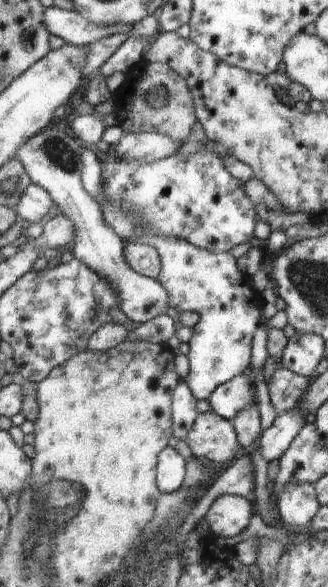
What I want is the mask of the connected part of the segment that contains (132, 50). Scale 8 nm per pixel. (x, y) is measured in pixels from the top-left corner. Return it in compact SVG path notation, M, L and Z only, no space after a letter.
M128 37L97 72L101 72L101 77L103 76L105 80L115 72L128 73L131 67L135 67L139 61L143 60L142 48L148 43L149 41Z

